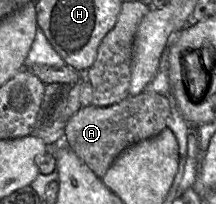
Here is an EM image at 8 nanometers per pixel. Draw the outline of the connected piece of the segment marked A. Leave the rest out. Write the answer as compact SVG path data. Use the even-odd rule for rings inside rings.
M143 91L111 106L81 107L68 120L63 142L102 180L112 163L124 150L157 136L167 128L169 115L170 105L165 96Z

